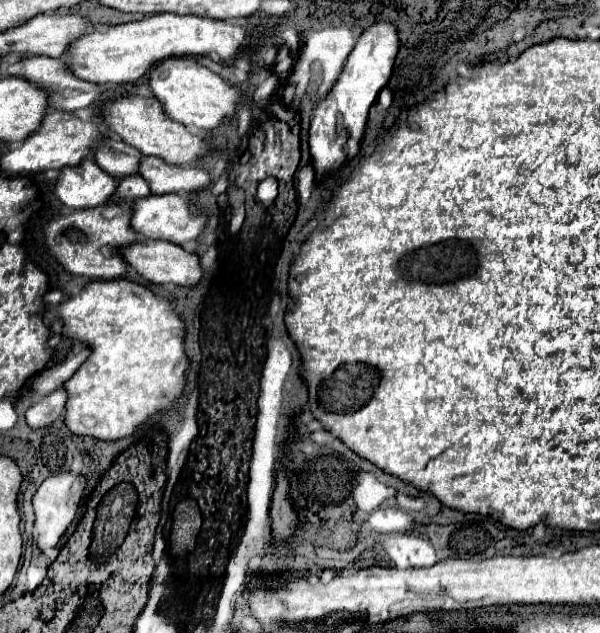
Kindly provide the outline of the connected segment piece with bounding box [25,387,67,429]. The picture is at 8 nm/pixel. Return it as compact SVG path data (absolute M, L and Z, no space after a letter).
M63 387L49 393L49 395L45 395L45 397L41 397L25 413L27 425L37 429L37 427L45 427L45 425L53 423L59 415L65 413L65 403L67 403L67 393L65 393Z

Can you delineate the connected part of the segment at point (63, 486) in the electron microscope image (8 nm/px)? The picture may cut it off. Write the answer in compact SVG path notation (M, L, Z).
M61 471L57 475L51 475L47 477L41 487L37 489L35 497L33 497L33 509L35 509L35 525L37 525L37 531L39 531L39 537L37 537L37 545L41 551L47 551L47 549L53 549L59 541L59 537L71 527L77 511L79 511L79 505L81 505L81 499L83 499L83 491L85 491L85 485L87 485L87 479L83 473L73 473L73 471Z

